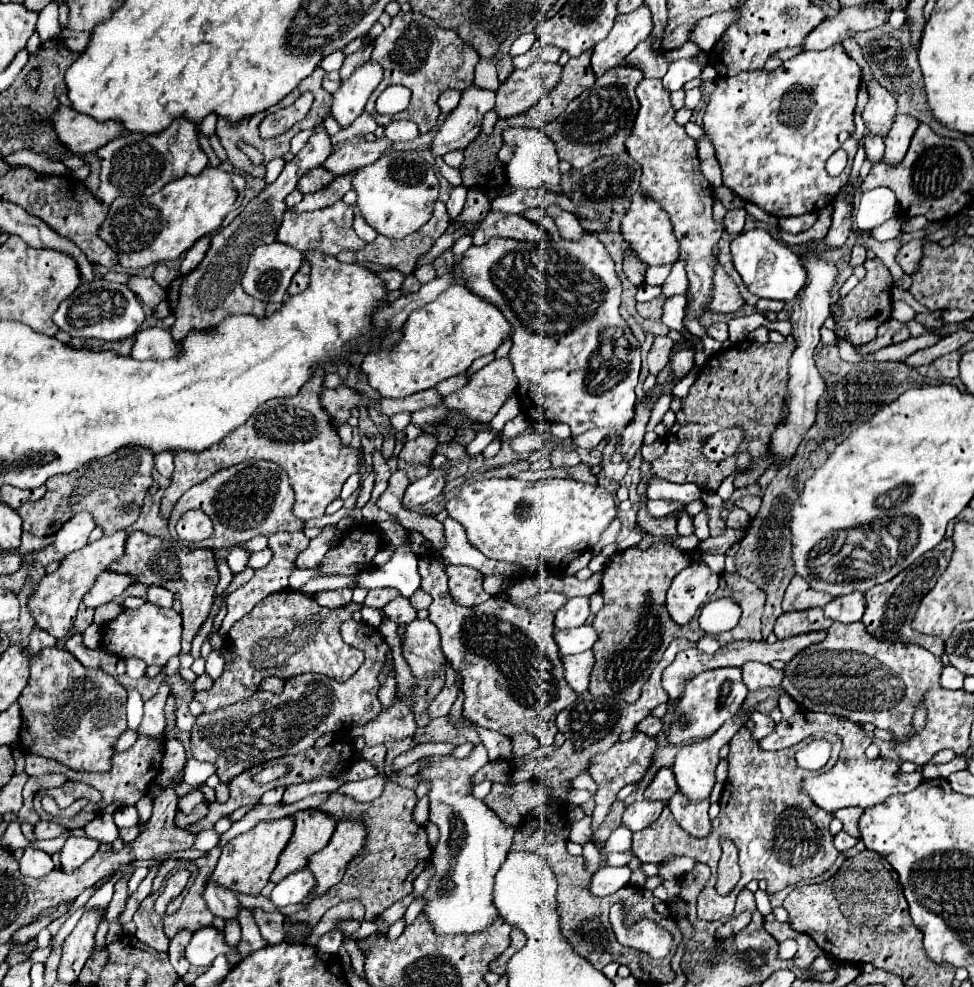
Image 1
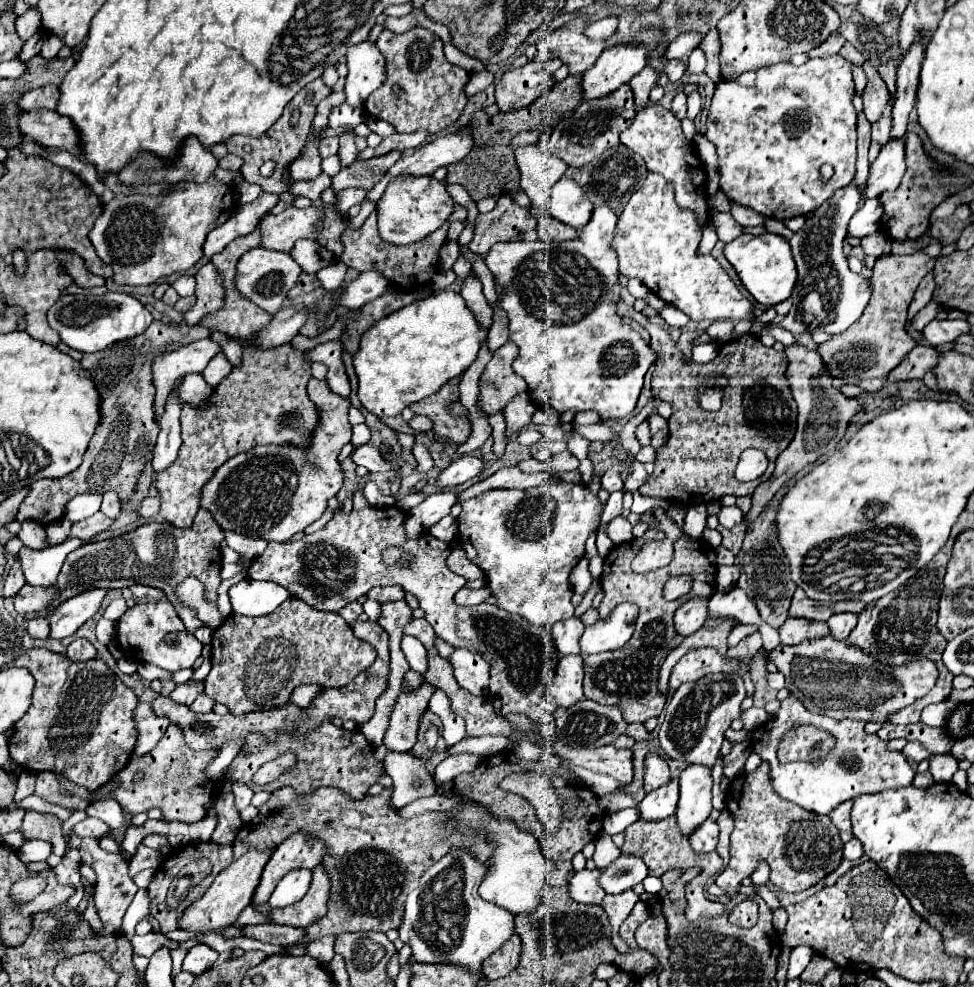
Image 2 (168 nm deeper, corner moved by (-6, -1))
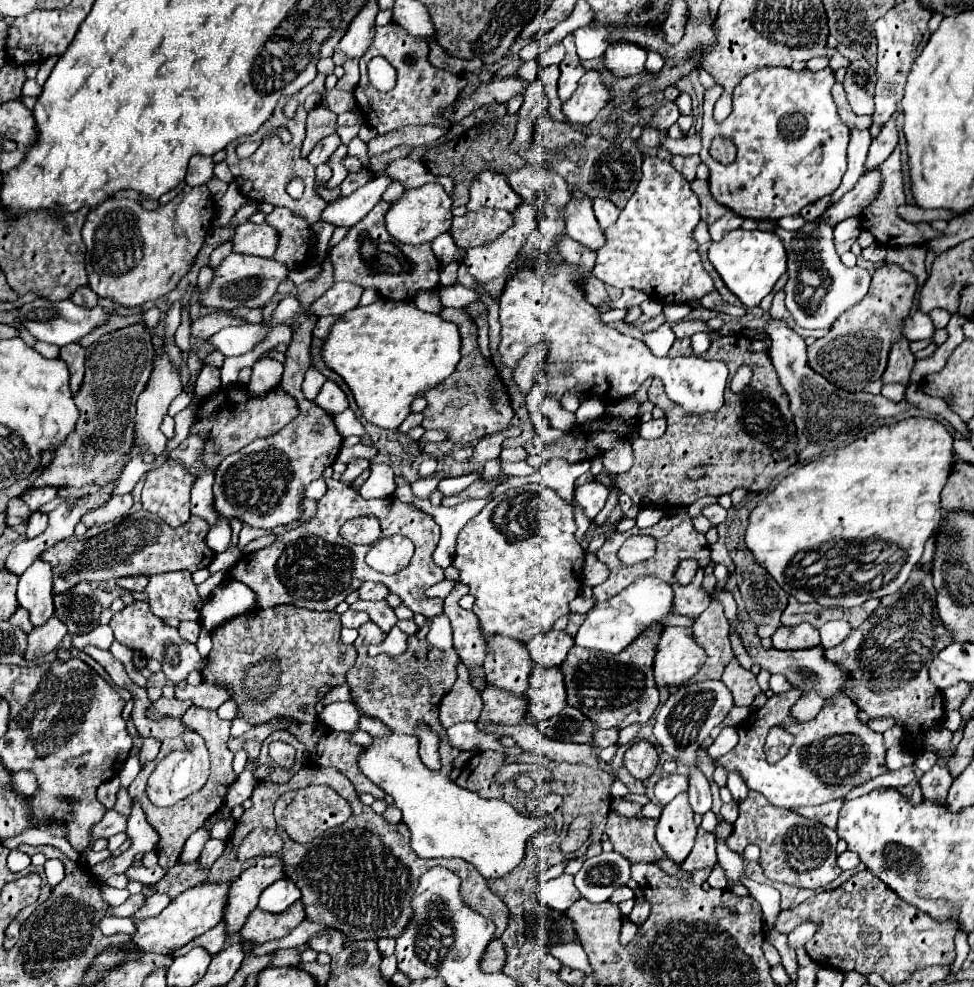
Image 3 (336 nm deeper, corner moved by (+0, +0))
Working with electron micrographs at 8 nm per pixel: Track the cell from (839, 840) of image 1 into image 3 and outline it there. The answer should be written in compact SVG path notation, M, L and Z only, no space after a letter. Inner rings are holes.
M843 851L843 853L839 855L839 867L841 867L841 869L855 869L855 867L859 867L859 857L857 857L857 853L853 853L853 851Z

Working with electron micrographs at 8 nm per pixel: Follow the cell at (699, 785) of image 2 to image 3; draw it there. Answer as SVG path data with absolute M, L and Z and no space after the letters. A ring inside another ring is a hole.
M685 791L663 807L655 837L675 863L683 863L693 849L695 833L697 827L693 823L691 803L687 801L687 791Z

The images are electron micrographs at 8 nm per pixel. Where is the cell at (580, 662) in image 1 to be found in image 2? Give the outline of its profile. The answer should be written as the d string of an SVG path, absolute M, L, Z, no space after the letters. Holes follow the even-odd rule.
M565 656L559 660L555 676L547 688L549 700L557 708L569 708L583 698L581 690L583 660L581 656Z

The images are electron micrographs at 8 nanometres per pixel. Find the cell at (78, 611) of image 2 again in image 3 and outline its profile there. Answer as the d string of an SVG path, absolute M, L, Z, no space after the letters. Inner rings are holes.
M49 617L43 625L39 625L39 629L33 629L27 637L29 637L29 645L25 649L27 659L33 657L43 657L49 651L53 651L59 641L67 635L67 627L63 625L63 621L59 621L59 617Z

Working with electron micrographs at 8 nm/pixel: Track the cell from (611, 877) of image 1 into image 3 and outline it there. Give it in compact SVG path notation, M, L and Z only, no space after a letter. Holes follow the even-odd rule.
M561 875L541 885L539 889L541 901L557 911L567 911L575 901L579 901L579 889L575 889L573 875Z

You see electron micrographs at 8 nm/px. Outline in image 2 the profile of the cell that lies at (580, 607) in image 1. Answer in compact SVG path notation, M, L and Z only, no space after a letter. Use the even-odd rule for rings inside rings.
M569 618L565 622L557 622L551 628L551 638L555 642L555 648L561 656L567 654L581 654L579 650L579 638L583 634L585 626L579 618Z

